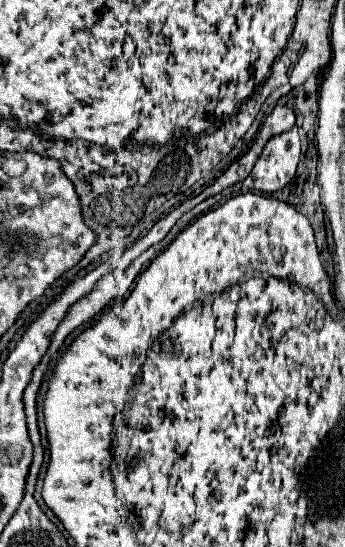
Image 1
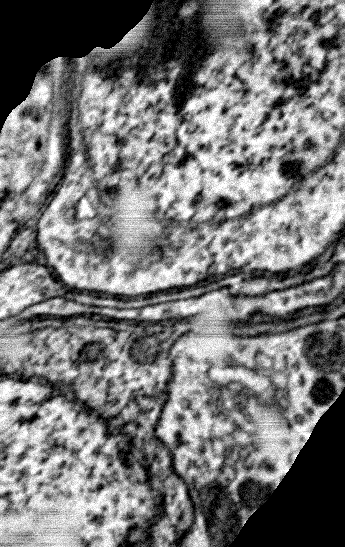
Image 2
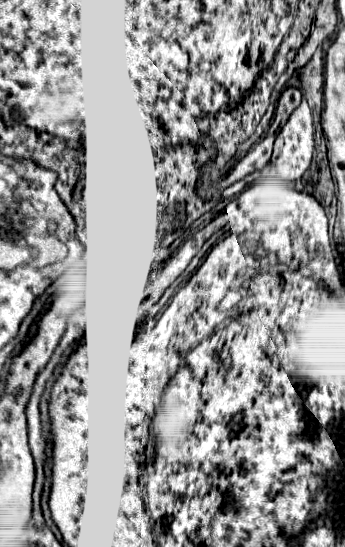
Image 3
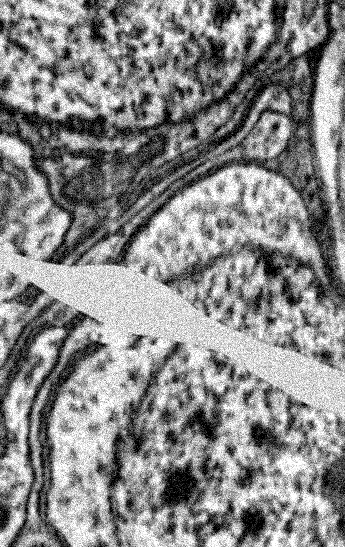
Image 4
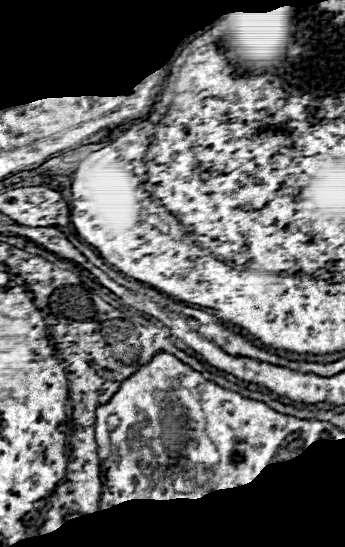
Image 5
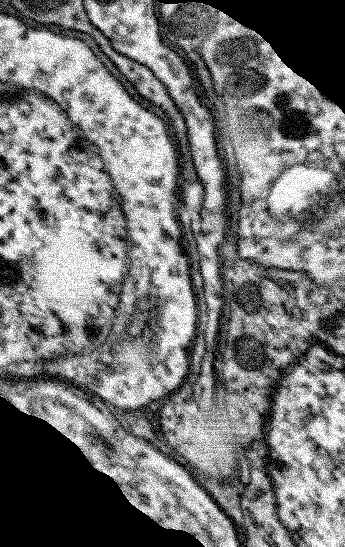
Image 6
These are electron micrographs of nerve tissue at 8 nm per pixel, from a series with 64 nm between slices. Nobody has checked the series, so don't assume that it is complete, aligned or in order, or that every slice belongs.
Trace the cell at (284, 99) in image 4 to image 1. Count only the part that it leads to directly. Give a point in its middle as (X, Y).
(282, 120)

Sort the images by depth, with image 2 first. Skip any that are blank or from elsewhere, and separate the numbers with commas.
2, 6, 3, 5, 1, 4

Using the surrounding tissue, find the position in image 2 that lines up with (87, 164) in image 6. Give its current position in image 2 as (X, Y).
(280, 186)

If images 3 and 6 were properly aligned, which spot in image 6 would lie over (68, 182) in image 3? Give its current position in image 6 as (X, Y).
(303, 283)

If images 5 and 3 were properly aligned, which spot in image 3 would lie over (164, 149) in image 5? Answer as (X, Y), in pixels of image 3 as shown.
(307, 290)

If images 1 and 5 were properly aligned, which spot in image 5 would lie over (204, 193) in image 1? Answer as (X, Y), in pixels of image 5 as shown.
(86, 267)

